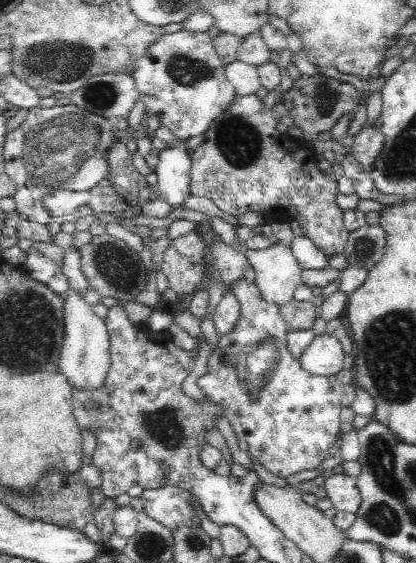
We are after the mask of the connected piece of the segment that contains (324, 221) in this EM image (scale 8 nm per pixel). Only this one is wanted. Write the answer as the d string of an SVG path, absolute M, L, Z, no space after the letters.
M236 93L227 111L220 113L206 132L185 141L185 149L192 161L189 195L193 199L206 197L221 211L235 217L256 211L262 213L268 223L298 221L303 235L309 237L324 255L342 254L349 231L344 225L343 209L335 202L335 193L339 191L338 179L332 171L325 173L324 169L320 169L321 161L314 151L304 153L304 141L296 141L295 136L286 135L277 123L277 113L264 107L262 101L255 94L243 97Z

